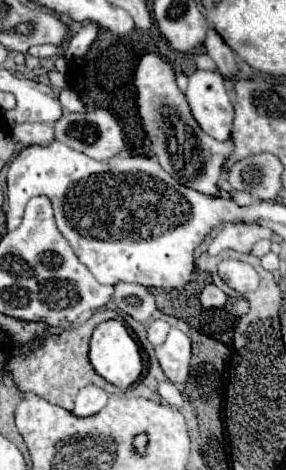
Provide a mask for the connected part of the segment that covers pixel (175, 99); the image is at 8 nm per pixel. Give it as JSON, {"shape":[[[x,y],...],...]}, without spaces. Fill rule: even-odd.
{"shape":[[[143,53],[135,71],[137,87],[137,113],[143,119],[143,127],[149,133],[151,149],[157,155],[161,167],[179,179],[179,183],[197,189],[207,195],[219,195],[217,181],[223,171],[225,157],[233,151],[231,141],[217,143],[203,133],[191,115],[183,91],[177,87],[173,67],[159,53]]]}

